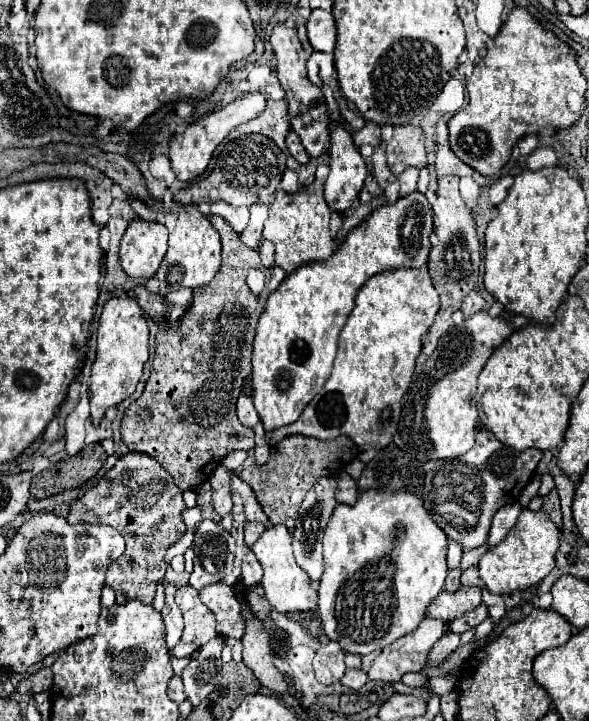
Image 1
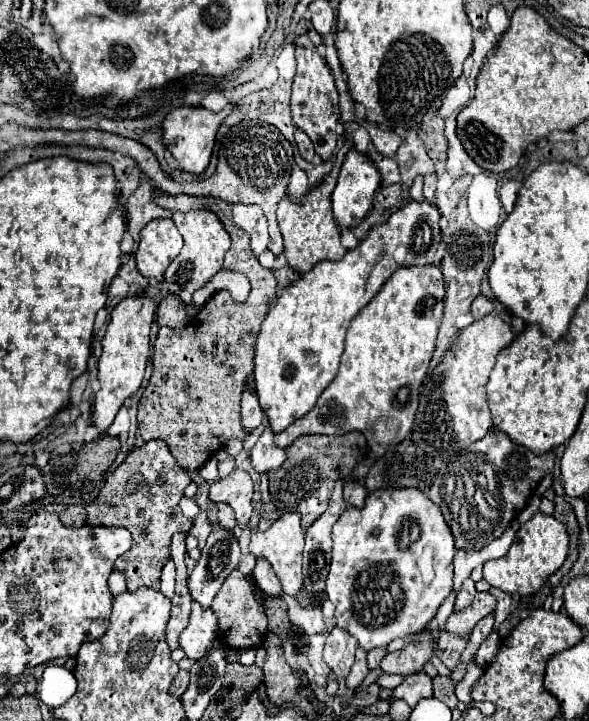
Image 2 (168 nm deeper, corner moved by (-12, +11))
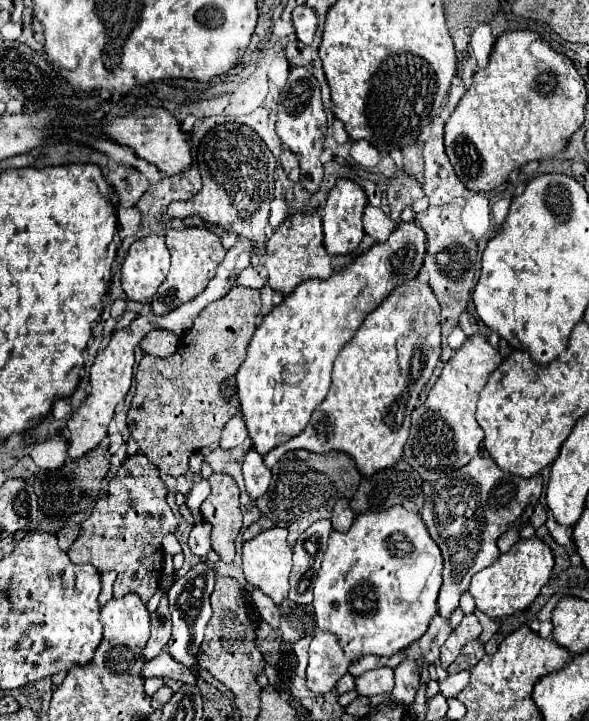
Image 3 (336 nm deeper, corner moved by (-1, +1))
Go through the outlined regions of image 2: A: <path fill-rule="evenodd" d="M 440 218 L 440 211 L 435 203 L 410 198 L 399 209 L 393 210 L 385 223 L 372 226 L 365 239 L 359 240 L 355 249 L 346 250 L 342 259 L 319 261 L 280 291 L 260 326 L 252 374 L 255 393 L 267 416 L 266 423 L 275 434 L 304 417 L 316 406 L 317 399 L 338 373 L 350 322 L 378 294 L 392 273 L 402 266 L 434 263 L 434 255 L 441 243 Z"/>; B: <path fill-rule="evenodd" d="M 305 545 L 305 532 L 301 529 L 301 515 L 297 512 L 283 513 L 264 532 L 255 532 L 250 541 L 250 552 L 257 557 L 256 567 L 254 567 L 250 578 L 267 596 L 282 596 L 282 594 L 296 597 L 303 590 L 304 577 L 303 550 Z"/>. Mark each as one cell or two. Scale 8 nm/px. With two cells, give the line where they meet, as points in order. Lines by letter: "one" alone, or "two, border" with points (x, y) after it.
A: one
B: two, border (257, 558), (263, 556), (269, 563), (277, 576), (283, 593)

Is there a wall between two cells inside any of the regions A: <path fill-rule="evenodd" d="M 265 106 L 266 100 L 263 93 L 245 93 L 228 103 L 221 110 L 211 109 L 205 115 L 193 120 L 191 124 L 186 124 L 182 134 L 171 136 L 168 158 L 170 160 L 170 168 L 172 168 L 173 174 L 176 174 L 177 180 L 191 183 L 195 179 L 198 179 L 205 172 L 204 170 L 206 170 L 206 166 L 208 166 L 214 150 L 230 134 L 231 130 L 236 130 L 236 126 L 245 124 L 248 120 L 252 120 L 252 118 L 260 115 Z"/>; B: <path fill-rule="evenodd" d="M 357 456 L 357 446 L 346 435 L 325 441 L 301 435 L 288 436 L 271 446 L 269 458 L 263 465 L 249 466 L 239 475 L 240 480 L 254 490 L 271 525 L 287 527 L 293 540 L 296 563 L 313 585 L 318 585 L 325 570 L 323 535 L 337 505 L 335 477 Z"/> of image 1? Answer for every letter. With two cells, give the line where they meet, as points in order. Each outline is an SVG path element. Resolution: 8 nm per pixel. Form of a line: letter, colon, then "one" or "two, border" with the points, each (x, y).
A: one
B: two, border (334, 478), (322, 476), (305, 494), (298, 508), (292, 533)

